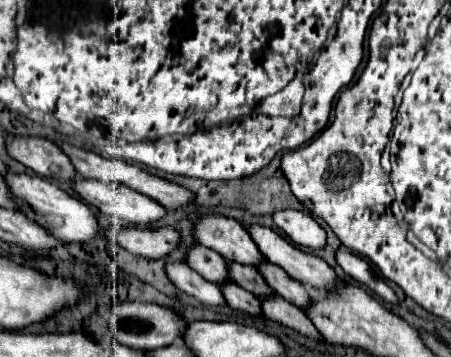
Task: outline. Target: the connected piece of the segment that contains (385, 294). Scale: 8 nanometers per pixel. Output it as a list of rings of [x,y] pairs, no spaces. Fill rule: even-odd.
[[[337,250],[337,252],[335,252],[335,260],[337,260],[337,264],[345,270],[345,274],[349,274],[353,280],[369,286],[369,288],[371,288],[373,292],[377,292],[385,302],[393,302],[393,304],[399,302],[397,296],[395,296],[395,292],[393,292],[379,276],[375,276],[375,274],[371,272],[371,266],[367,264],[365,258],[361,258],[361,256],[353,254],[353,252],[347,252],[347,250]]]

